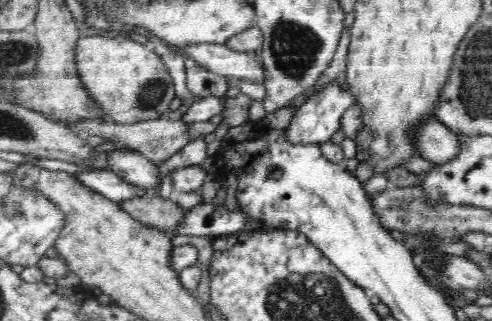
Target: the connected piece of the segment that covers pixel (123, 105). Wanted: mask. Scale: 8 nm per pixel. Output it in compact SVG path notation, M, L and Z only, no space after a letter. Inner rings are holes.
M85 36L78 39L76 50L78 76L93 95L97 105L116 124L134 124L158 119L169 112L174 100L174 83L162 58L131 39Z

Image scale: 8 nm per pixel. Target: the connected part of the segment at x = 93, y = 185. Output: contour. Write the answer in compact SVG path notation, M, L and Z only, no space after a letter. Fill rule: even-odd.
M108 169L75 174L75 178L82 185L116 202L125 201L131 197L143 197L146 194L142 188L134 187L134 185L125 182L124 179Z

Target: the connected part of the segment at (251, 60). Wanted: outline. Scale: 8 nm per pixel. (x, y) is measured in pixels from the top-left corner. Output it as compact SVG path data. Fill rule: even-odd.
M225 43L190 44L178 49L183 53L183 58L198 61L214 74L234 76L250 83L264 82L264 67L256 51L236 51L226 47Z

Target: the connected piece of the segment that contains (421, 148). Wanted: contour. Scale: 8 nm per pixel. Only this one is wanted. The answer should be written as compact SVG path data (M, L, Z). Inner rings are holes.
M426 117L416 126L408 128L408 139L412 140L412 147L421 158L442 164L459 156L459 134L452 133L448 127L441 124L435 117Z

